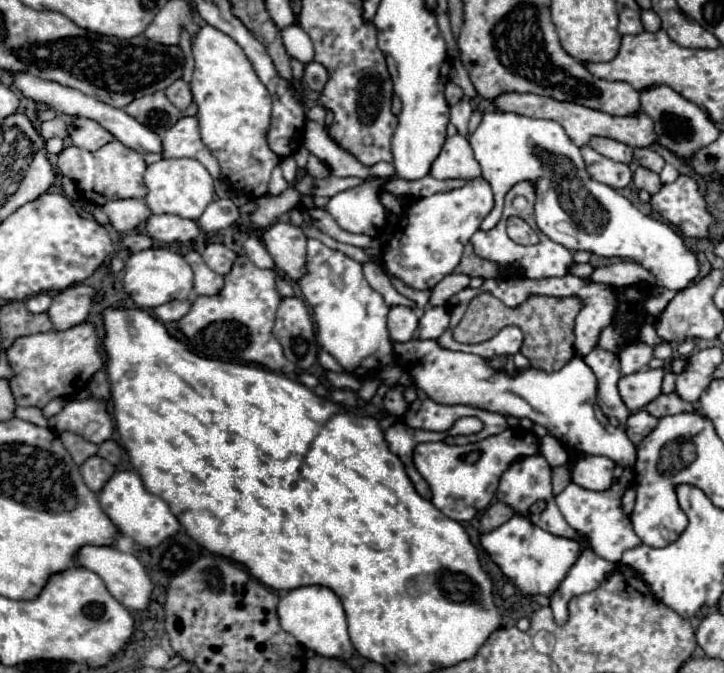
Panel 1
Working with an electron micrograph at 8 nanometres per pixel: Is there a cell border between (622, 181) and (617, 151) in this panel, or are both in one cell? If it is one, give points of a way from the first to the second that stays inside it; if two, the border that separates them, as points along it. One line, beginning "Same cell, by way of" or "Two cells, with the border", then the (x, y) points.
Two cells, with the border (587, 144), (589, 147), (591, 147), (591, 149), (595, 149), (597, 153), (603, 155), (603, 157), (608, 157), (613, 161), (629, 164)

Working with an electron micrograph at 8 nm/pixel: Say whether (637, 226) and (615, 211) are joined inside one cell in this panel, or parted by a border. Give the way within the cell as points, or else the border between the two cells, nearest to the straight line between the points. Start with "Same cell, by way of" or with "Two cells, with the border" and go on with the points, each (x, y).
Same cell, by way of (626, 222)

